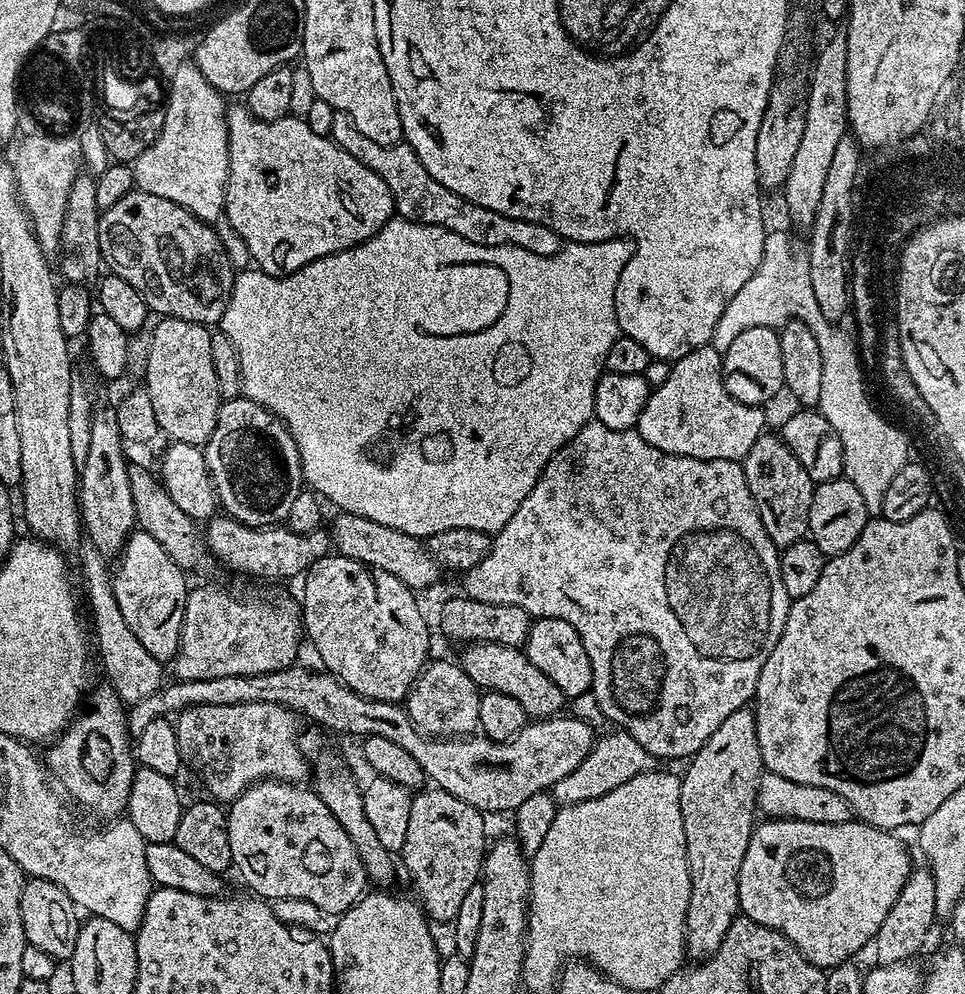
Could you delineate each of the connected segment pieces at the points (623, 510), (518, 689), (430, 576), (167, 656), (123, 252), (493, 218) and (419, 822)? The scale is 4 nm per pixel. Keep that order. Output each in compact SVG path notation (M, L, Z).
M595 418L589 420L586 426L582 426L582 430L578 430L578 434L574 434L574 438L570 438L570 442L566 442L566 446L562 446L562 450L558 450L553 454L550 462L544 467L544 472L540 476L540 481L534 486L534 490L530 490L530 494L526 494L522 506L518 506L518 510L514 510L514 518L510 518L510 522L506 522L506 526L502 526L499 532L492 536L492 545L486 554L486 558L482 558L468 572L463 573L462 580L464 580L463 595L470 600L481 600L491 604L516 604L522 610L526 610L529 617L553 616L562 622L570 622L570 626L574 626L578 630L580 637L584 639L586 652L592 666L592 687L590 691L597 698L597 706L601 717L605 721L607 719L613 720L617 729L632 735L635 742L638 742L648 752L650 757L659 758L658 756L665 756L668 760L676 760L679 756L684 756L683 758L692 757L708 741L710 734L714 734L714 730L718 730L718 726L722 726L722 722L726 722L726 718L730 718L730 714L734 714L734 710L745 707L755 697L756 687L758 686L758 674L762 674L762 666L766 664L766 658L774 650L774 646L784 629L790 603L786 586L782 586L780 552L770 538L770 534L766 534L766 526L762 526L762 518L758 514L758 506L750 494L750 486L746 486L746 474L744 473L743 463L735 460L699 460L698 458L666 454L662 450L650 446L650 442L646 442L646 438L642 438L639 432L635 430L631 432L610 430L606 426L599 424Z
M472 642L468 648L458 657L461 668L470 674L470 678L476 683L476 687L489 692L501 692L510 694L510 698L522 705L522 710L532 720L547 720L559 713L560 708L565 707L566 697L564 692L534 666L534 662L528 660L527 651L523 647L511 644L482 644Z
M337 511L335 515L330 535L332 547L339 555L354 558L354 562L362 562L378 570L386 570L386 574L394 574L394 578L413 590L430 587L442 575L440 565L434 562L427 547L417 537L382 526L382 522L370 522L370 518L362 518L358 514Z
M141 530L133 531L128 537L119 560L120 565L111 573L118 608L146 651L161 664L167 663L180 649L182 622L190 591L190 583L184 577L187 576L185 569L178 567L174 558L162 550L159 542Z
M134 190L126 194L126 198L114 202L114 206L101 211L98 222L100 258L109 273L124 278L134 286L147 308L157 317L173 316L186 322L216 326L226 314L226 306L230 302L234 265L224 248L221 233L212 228L215 227L211 223L170 202L170 198L158 198L158 194Z
M341 112L333 114L333 130L330 138L342 150L346 150L346 154L354 154L358 162L374 170L378 178L386 182L386 186L392 192L395 215L399 219L412 220L415 224L437 224L482 246L513 244L515 248L530 250L530 254L543 256L553 256L561 250L562 237L554 230L546 226L538 226L538 222L515 220L506 214L487 212L482 206L446 190L446 186L442 186L442 182L438 182L438 178L434 178L426 170L426 166L422 166L418 154L414 154L414 150L407 142L392 144L389 148L378 146L378 142L370 142L370 138L366 138L366 134L362 134L358 126L350 122L350 117Z
M428 786L413 795L402 868L408 871L416 887L415 899L429 921L455 921L462 898L481 879L486 855L484 820L477 808L441 788Z

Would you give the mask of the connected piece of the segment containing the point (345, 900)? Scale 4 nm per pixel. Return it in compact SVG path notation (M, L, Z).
M261 780L258 784L250 785L240 797L231 801L227 814L228 829L230 830L230 854L232 855L235 871L240 871L241 878L253 888L249 889L257 897L263 898L268 902L277 902L276 900L305 900L306 903L313 904L314 907L321 908L324 912L342 914L346 909L352 907L361 896L365 895L370 881L364 869L362 858L358 858L358 854L354 850L354 842L350 842L350 834L346 834L346 830L342 830L338 818L334 818L334 814L330 814L330 810L326 810L326 802L322 802L322 798L318 798L311 787L299 784L284 784L281 780Z

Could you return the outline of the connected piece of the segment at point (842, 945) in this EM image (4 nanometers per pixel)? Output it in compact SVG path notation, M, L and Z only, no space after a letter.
M765 819L752 829L746 858L738 878L740 912L762 926L778 930L814 966L833 968L845 963L859 948L875 941L878 926L890 914L890 906L902 894L914 861L908 857L899 835L863 822L815 824L801 820Z

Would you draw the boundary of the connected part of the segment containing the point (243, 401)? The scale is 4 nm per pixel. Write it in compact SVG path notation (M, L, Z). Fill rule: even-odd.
M243 394L235 400L224 400L216 415L214 430L202 451L219 507L227 515L251 528L266 528L287 521L290 506L302 490L304 475L300 469L298 446L288 433L288 428L273 412L267 412L261 404Z

